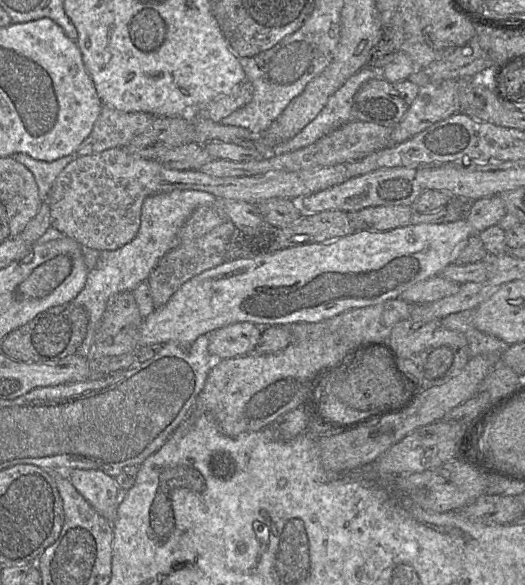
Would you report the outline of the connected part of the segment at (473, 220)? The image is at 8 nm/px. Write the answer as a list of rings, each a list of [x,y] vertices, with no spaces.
[[[500,195],[481,198],[474,201],[467,220],[475,234],[479,234],[499,221],[507,214],[505,203]]]

